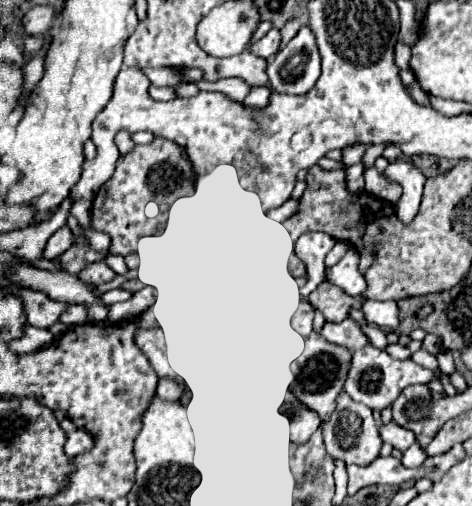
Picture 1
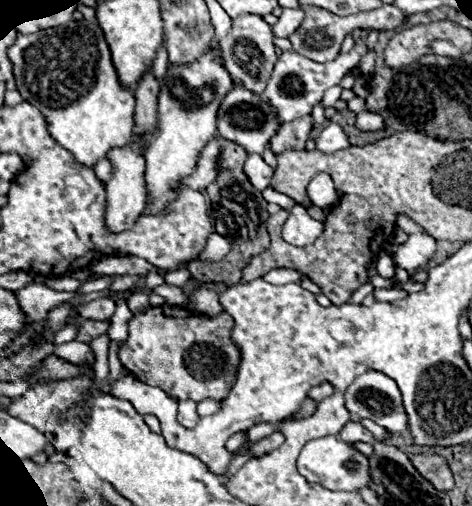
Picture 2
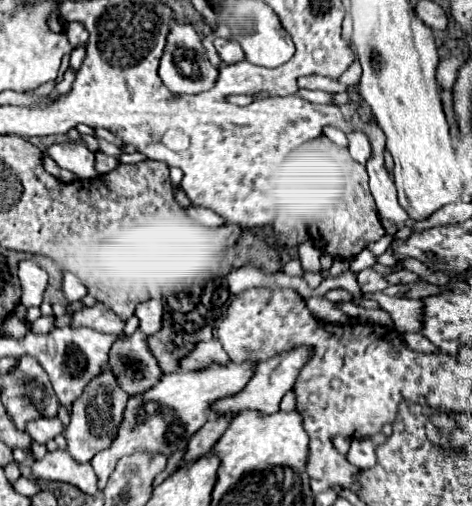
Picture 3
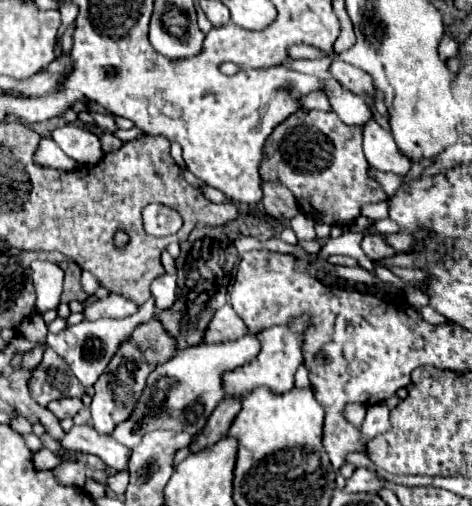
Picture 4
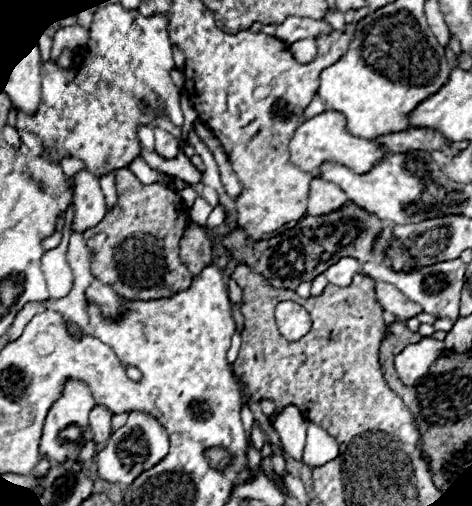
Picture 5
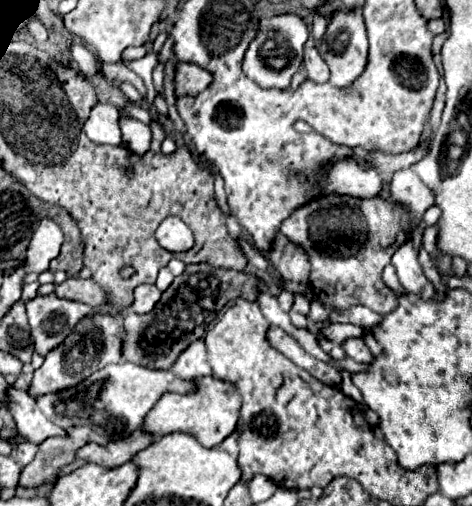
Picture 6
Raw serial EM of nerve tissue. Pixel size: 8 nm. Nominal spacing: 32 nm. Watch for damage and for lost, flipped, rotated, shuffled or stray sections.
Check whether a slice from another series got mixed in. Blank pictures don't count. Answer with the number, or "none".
none

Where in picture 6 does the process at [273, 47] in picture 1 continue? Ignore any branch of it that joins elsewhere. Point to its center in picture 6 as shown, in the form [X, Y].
[317, 70]

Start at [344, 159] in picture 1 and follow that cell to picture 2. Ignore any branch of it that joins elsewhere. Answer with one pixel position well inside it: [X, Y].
[382, 294]

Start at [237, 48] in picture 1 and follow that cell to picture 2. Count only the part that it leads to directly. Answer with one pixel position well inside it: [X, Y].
[326, 460]

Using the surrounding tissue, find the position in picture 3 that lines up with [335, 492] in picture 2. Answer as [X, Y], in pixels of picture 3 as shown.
[279, 12]

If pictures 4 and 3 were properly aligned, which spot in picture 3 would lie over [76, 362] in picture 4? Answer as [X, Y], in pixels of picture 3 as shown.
[54, 375]

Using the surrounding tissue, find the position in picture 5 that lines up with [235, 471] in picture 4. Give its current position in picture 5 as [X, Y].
[424, 95]

